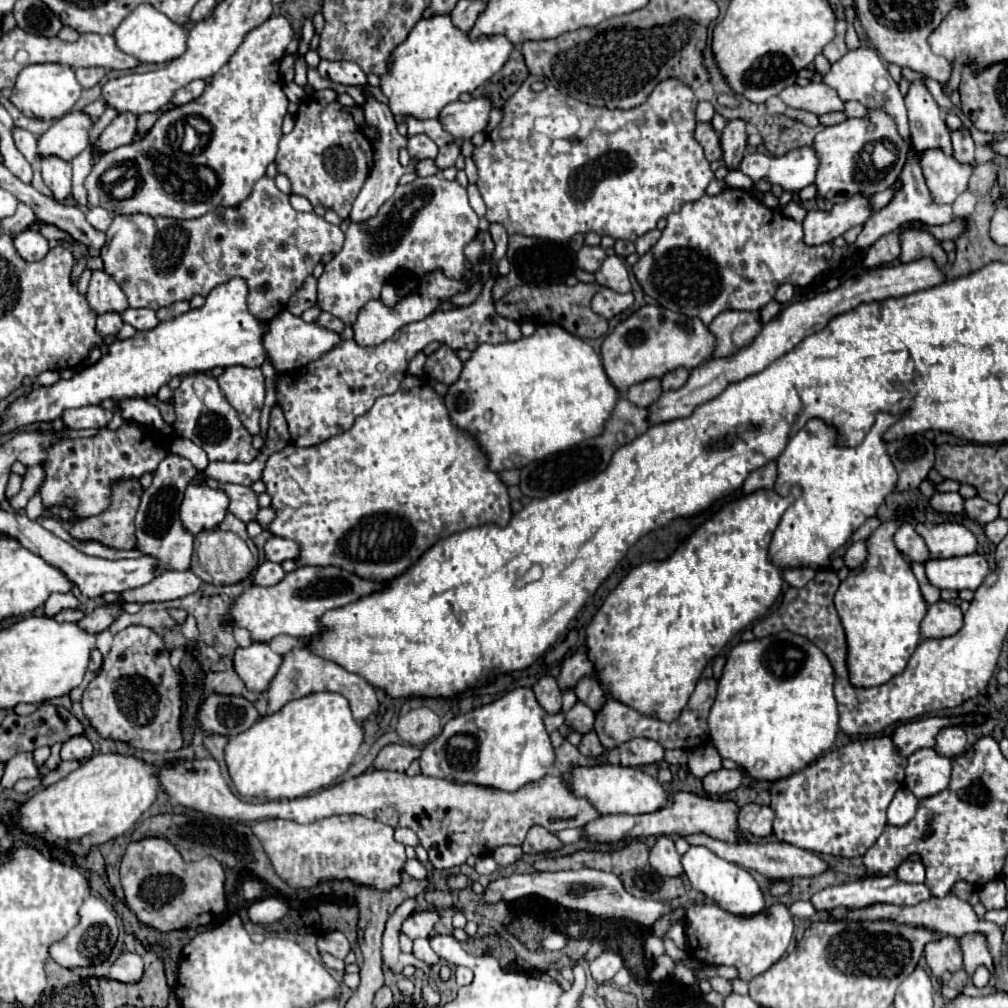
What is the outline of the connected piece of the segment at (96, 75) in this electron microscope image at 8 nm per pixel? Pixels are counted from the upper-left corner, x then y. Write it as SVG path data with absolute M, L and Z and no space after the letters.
M81 67L81 69L75 69L75 75L77 75L79 83L81 83L85 89L91 89L91 87L95 87L97 83L101 83L101 81L105 79L107 71L101 69L101 67L89 67L89 69Z

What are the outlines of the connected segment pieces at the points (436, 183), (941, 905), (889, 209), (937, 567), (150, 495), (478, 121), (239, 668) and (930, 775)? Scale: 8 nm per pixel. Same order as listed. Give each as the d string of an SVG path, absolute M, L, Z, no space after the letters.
M431 175L399 185L373 219L353 223L347 229L343 249L325 265L319 277L317 305L339 317L345 325L351 325L367 301L379 299L383 283L391 281L395 271L413 271L417 277L433 269L441 269L447 277L471 275L463 247L473 241L477 231L479 217L467 201L465 187L457 181Z
M947 893L947 897L931 897L927 901L921 901L919 905L913 905L913 907L907 907L907 905L891 905L891 903L875 903L875 905L869 905L869 907L863 907L863 909L849 909L849 907L835 907L829 911L831 917L835 919L851 919L851 921L873 921L873 919L885 919L885 921L895 921L895 923L909 923L909 925L923 925L935 933L941 933L941 935L953 935L953 937L965 937L969 933L981 933L987 941L987 947L989 947L989 953L993 957L993 963L999 965L999 959L1001 959L1001 945L1003 945L1003 933L999 929L999 925L991 923L991 921L985 921L985 919L979 919L977 913L973 911L973 907L959 899L957 895L953 893Z
M913 149L909 151L909 157L907 157L907 165L903 167L901 171L901 187L895 191L893 199L879 211L873 211L873 215L867 219L867 223L863 225L863 231L859 233L857 241L855 241L855 247L859 249L867 249L869 245L873 245L879 237L883 237L885 233L905 225L905 223L911 223L911 221L921 221L925 225L945 225L945 223L951 223L953 219L953 211L951 211L951 205L943 205L943 203L937 203L933 197L931 197L931 191L925 183L925 177L921 173L921 167L919 167L919 161L917 157L913 155Z
M973 553L965 557L931 559L925 563L925 571L927 571L927 579L939 589L975 591L989 573L989 563L983 555Z
M167 455L159 469L153 473L153 483L143 491L141 505L137 511L135 527L137 527L137 549L145 555L151 555L161 561L159 573L167 569L183 571L191 563L191 551L193 551L193 535L183 527L179 517L179 505L183 501L185 487L195 479L197 469L191 461L179 457L179 455Z
M473 97L471 101L455 101L447 105L439 119L443 127L455 137L455 139L471 139L475 133L485 131L489 123L489 113L493 109L493 101L489 97Z
M251 643L235 651L235 671L251 691L265 691L281 665L277 655L267 643Z
M919 749L909 755L905 769L905 787L913 791L917 799L943 791L949 783L951 759L939 755L935 749Z

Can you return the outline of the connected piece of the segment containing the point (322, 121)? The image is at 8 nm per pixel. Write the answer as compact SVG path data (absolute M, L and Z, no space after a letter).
M301 103L293 131L283 135L279 141L277 171L291 179L293 193L307 197L313 207L323 205L345 219L373 169L373 143L363 135L351 113L343 113L339 109L339 103Z

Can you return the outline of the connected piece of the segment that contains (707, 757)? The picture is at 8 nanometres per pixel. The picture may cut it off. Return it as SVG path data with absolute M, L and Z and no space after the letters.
M701 745L695 747L689 753L689 771L695 777L705 777L711 771L717 771L721 767L721 757L713 745Z

